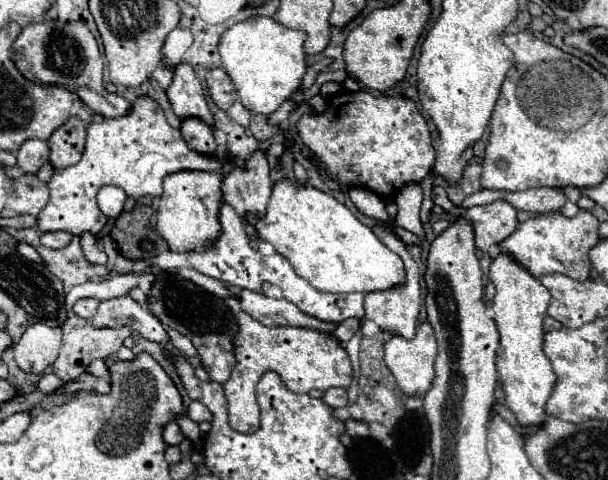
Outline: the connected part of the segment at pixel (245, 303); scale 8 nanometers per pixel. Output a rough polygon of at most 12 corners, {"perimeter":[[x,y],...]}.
{"perimeter":[[253,290],[235,298],[265,326],[301,326],[333,332],[327,324],[303,314],[289,300],[273,300]]}

